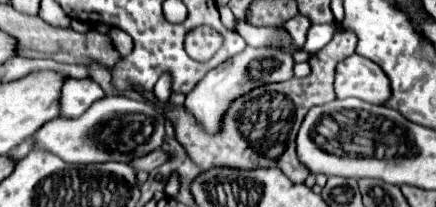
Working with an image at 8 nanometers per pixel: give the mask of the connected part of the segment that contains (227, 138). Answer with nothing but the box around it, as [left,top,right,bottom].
[162,28,356,184]

